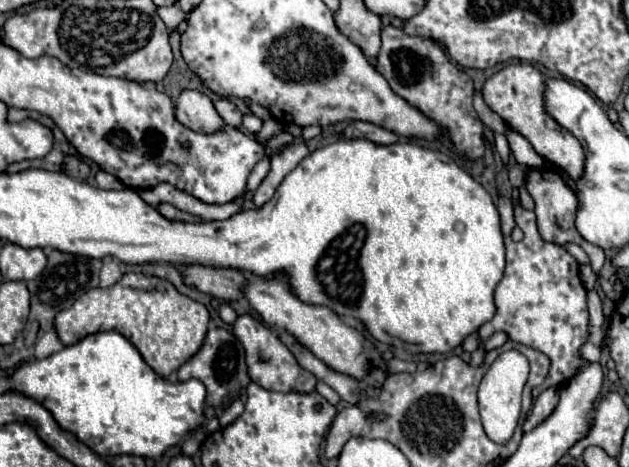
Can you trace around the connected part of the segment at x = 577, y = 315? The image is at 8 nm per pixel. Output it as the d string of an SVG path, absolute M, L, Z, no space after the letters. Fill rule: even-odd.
M515 207L515 223L525 233L523 241L511 243L507 249L505 275L495 289L497 313L491 321L479 327L481 341L487 341L495 331L505 331L511 341L523 343L545 353L551 359L547 379L533 389L533 397L549 387L565 387L571 377L589 365L581 357L581 347L589 339L587 289L579 279L579 263L563 247L543 241L537 231L535 213Z

